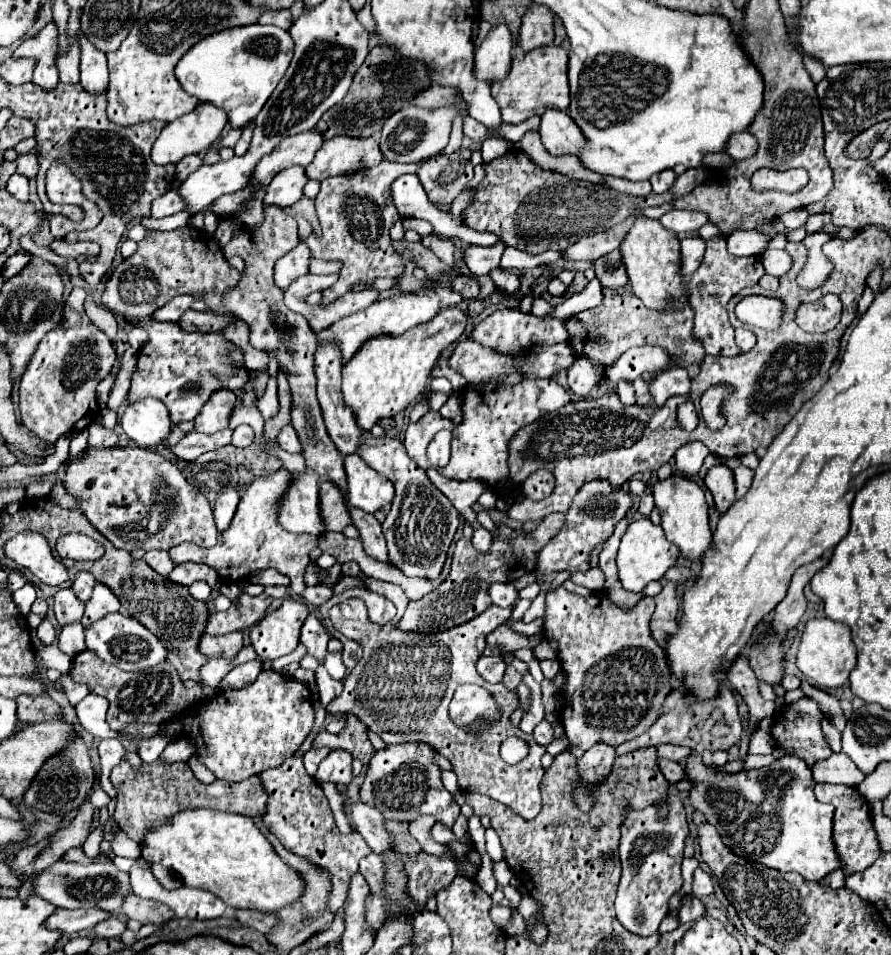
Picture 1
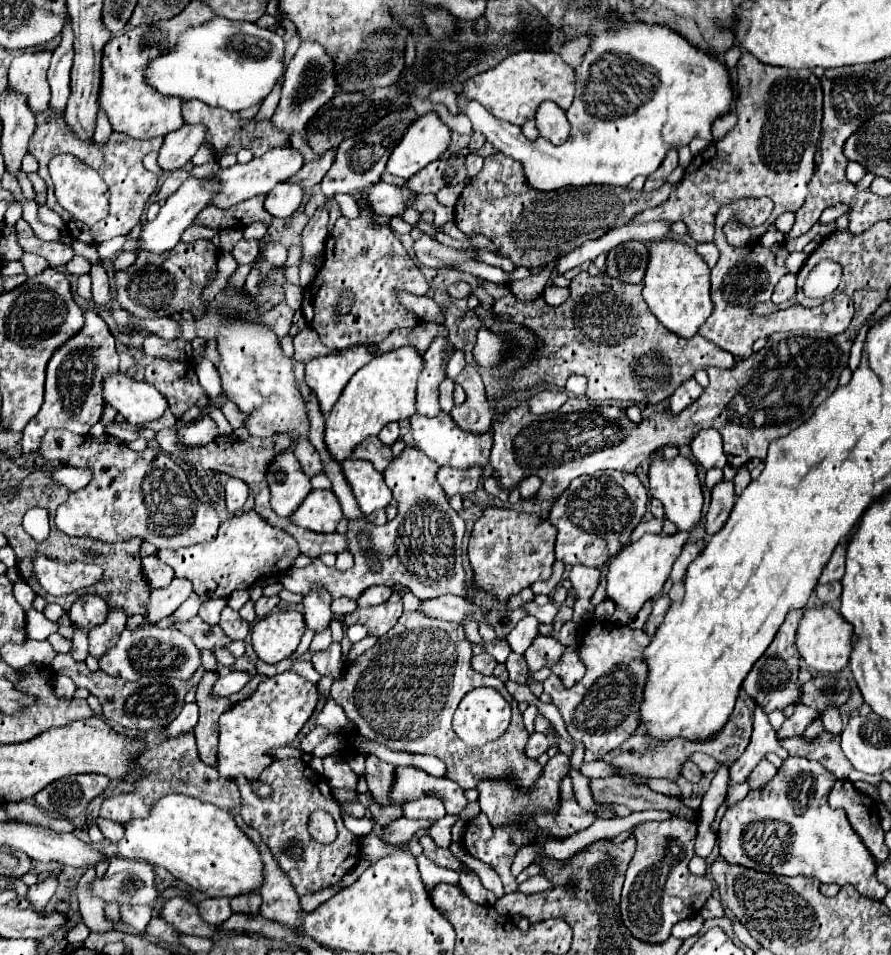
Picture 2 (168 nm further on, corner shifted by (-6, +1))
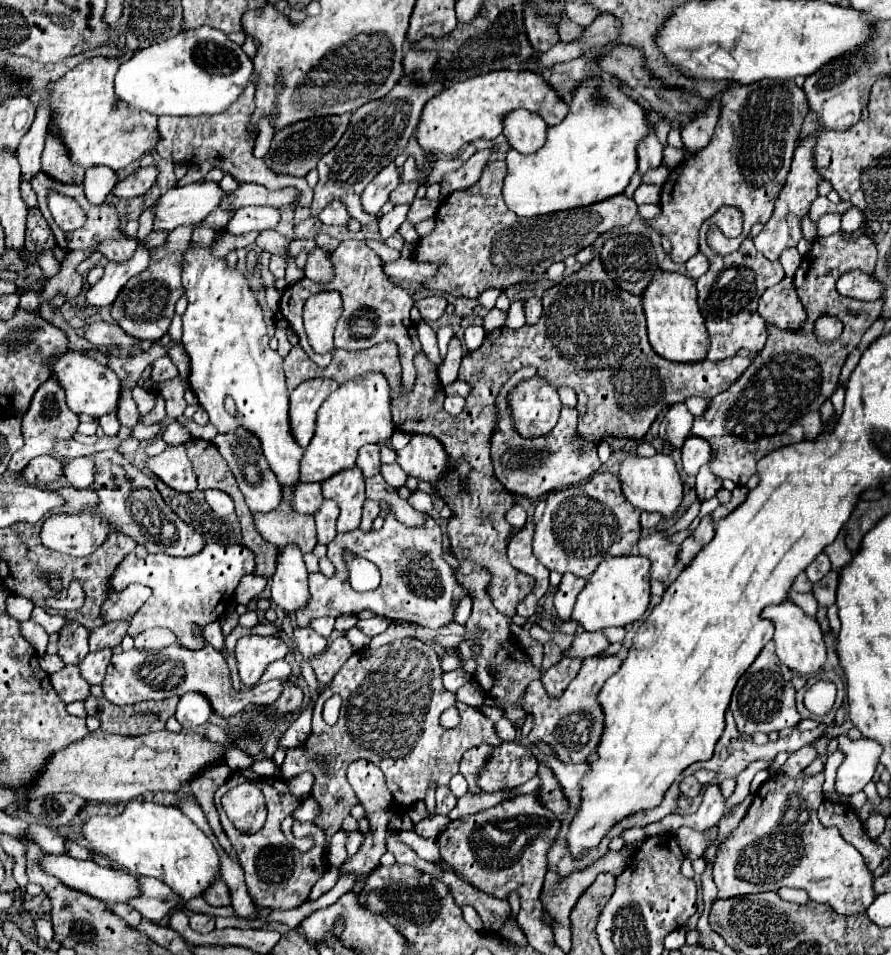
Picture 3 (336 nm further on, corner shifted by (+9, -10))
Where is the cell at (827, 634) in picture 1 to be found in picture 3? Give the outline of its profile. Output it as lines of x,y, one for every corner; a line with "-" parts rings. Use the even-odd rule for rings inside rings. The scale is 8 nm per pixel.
791,602
769,606
763,610
761,616
775,624
775,634
773,634
775,652
777,652
777,658
785,666
789,666
793,672
797,672
801,676
813,676
825,666
827,650
825,650
823,630
815,618
807,616
797,604
791,604

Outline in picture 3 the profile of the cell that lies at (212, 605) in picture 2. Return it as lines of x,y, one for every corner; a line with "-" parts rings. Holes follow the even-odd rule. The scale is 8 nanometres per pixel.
193,626
193,634
201,636
203,648
189,652
187,648
181,648
179,644
161,648
161,650
123,650
123,652
115,652
111,656
105,680
101,682
101,690
103,696
113,702
113,704
135,704
141,700
163,700
169,696
183,696
185,692
197,690
203,692
209,700
213,710
223,716
229,718
237,712
241,712
247,704
271,704
277,700
277,696
283,690
283,682
281,680
271,680
267,684
255,684
249,690
239,690
235,692
231,686
231,676
229,676
229,668
225,658
205,640
203,630

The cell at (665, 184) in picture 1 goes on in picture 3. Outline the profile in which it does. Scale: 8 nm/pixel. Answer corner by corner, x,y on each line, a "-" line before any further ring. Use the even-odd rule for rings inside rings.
649,134
637,148
639,156
639,174
645,176
649,170
655,170
663,162
663,146
659,144
655,134

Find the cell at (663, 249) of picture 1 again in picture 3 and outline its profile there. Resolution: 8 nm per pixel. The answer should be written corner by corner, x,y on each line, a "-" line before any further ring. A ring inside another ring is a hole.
659,270
657,276
649,282
649,288
645,288
641,304
647,320
649,342
659,356
671,362
691,362
705,358
705,352
709,348
709,336
697,306
697,290
693,278
687,278
681,272

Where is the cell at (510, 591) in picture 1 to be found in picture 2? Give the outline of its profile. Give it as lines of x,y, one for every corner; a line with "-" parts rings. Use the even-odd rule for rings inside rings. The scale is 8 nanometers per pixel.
528,603
528,605
524,605
528,611
530,611
530,615
534,615
540,623
554,623
554,619
556,619
556,613
558,613
558,607
554,605
554,603
548,603
548,605
544,605
544,607
538,607
536,603

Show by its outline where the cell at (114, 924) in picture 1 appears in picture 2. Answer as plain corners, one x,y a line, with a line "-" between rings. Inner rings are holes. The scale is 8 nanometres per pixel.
122,905
120,913
122,913
122,923
132,925
138,933
142,933
144,927
148,925
148,921
152,919
150,905

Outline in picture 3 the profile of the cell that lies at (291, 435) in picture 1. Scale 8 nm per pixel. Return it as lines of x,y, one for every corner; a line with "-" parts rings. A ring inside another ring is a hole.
299,482
297,488
291,488
289,502
297,512
313,514
321,506
321,500
323,500
323,496
321,496
321,486
319,484

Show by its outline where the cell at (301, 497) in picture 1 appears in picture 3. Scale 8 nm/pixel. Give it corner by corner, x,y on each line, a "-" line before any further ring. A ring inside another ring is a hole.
237,428
235,432
229,432
229,434
217,434
213,438
213,444
219,446
219,452
229,462
229,468
233,470
233,474
237,478
237,484
239,484
251,512
265,514
265,512
271,512
273,508
277,508
283,502
285,490
281,488
277,476
271,472
263,452
261,452
259,440
251,432
247,432
243,428

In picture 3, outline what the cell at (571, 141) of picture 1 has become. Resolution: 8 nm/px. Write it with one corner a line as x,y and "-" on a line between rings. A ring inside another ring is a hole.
517,110
505,116
505,128
503,134
511,148
519,150
521,154
537,152
545,144
547,124
541,120
541,116
525,110

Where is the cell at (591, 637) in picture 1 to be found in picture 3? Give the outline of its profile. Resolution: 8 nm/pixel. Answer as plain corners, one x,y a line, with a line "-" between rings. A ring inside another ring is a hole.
619,656
585,658
579,674
567,686
565,694
559,700
549,698
545,690
539,690
539,680
533,680
527,686
527,694
523,700
523,708
535,714
535,724
533,724
533,730
529,732
529,742
543,740
551,744
557,752
557,758
567,764
585,762
597,750
597,744
601,742
601,736
605,730
605,714
597,700
597,692
601,692
607,678
619,670
621,662
623,660

